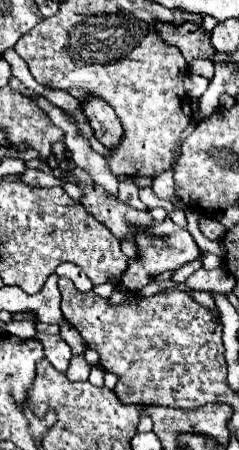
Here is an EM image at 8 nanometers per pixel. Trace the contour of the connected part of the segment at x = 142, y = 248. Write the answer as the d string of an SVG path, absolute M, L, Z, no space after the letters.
M169 218L163 220L161 224L153 224L153 226L161 226L161 236L149 236L147 232L137 232L133 236L135 246L137 246L137 258L129 258L127 270L121 276L121 286L125 286L127 290L137 292L143 286L151 284L161 272L181 268L185 262L191 262L191 260L199 258L199 254L201 254L201 250L193 242L191 234L187 230L179 228L177 224L173 224Z

